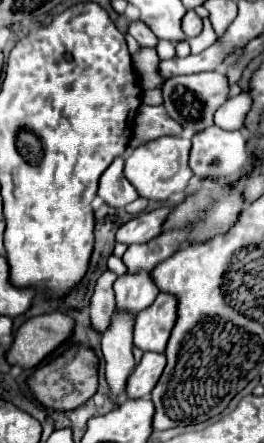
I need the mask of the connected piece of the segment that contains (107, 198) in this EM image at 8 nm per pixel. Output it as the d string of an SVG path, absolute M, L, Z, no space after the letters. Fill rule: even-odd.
M118 157L100 177L98 197L102 197L104 203L110 207L126 207L128 203L138 199L136 189L132 187L130 181L126 181L122 169L124 169L124 159Z

